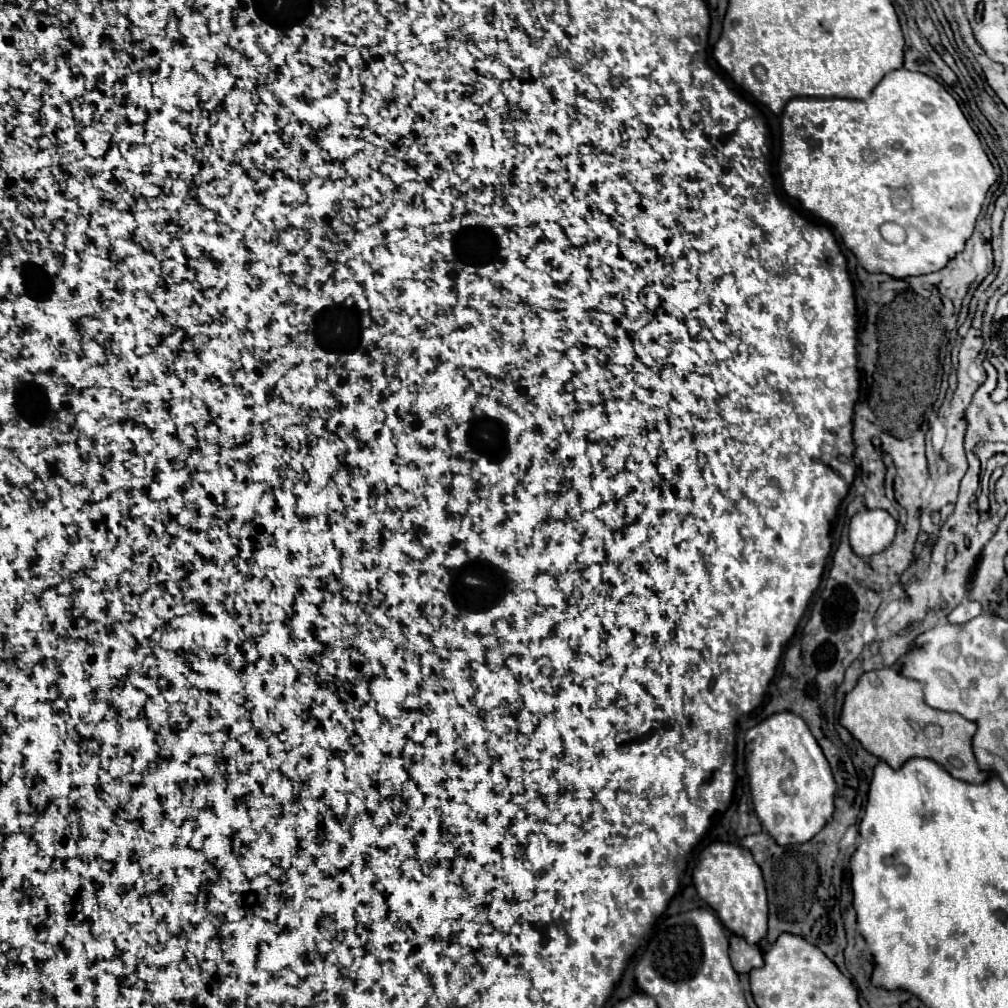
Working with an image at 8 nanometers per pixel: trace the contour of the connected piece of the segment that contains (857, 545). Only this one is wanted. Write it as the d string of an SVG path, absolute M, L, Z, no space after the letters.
M863 509L859 511L849 525L851 549L859 557L871 557L885 551L897 531L897 521L883 509Z

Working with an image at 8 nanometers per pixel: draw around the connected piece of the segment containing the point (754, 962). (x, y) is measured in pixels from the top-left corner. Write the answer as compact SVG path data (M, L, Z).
M733 935L731 937L731 947L729 947L729 957L733 963L733 969L737 973L749 973L755 967L763 965L763 955L757 945L749 945L743 937Z

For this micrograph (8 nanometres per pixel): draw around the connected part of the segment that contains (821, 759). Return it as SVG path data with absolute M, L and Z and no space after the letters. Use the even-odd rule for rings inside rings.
M775 713L761 721L757 727L753 727L747 733L747 739L751 739L745 745L745 767L749 773L749 787L753 795L753 807L763 823L765 831L779 843L779 845L799 845L813 839L823 825L833 817L833 797L835 797L835 779L831 773L831 767L817 745L815 737L811 735L805 721L795 713Z

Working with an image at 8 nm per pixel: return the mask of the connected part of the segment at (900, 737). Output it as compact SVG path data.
M899 665L863 673L859 677L857 685L845 695L843 713L841 713L839 721L871 755L883 759L893 769L899 769L911 757L929 757L929 759L935 759L953 777L969 781L969 783L983 783L985 779L989 779L993 775L989 771L979 769L977 759L975 759L973 749L971 749L971 741L973 741L973 735L977 731L977 723L967 721L959 713L943 713L943 711L937 711L937 709L925 705L921 681L913 681L913 679L901 675Z

